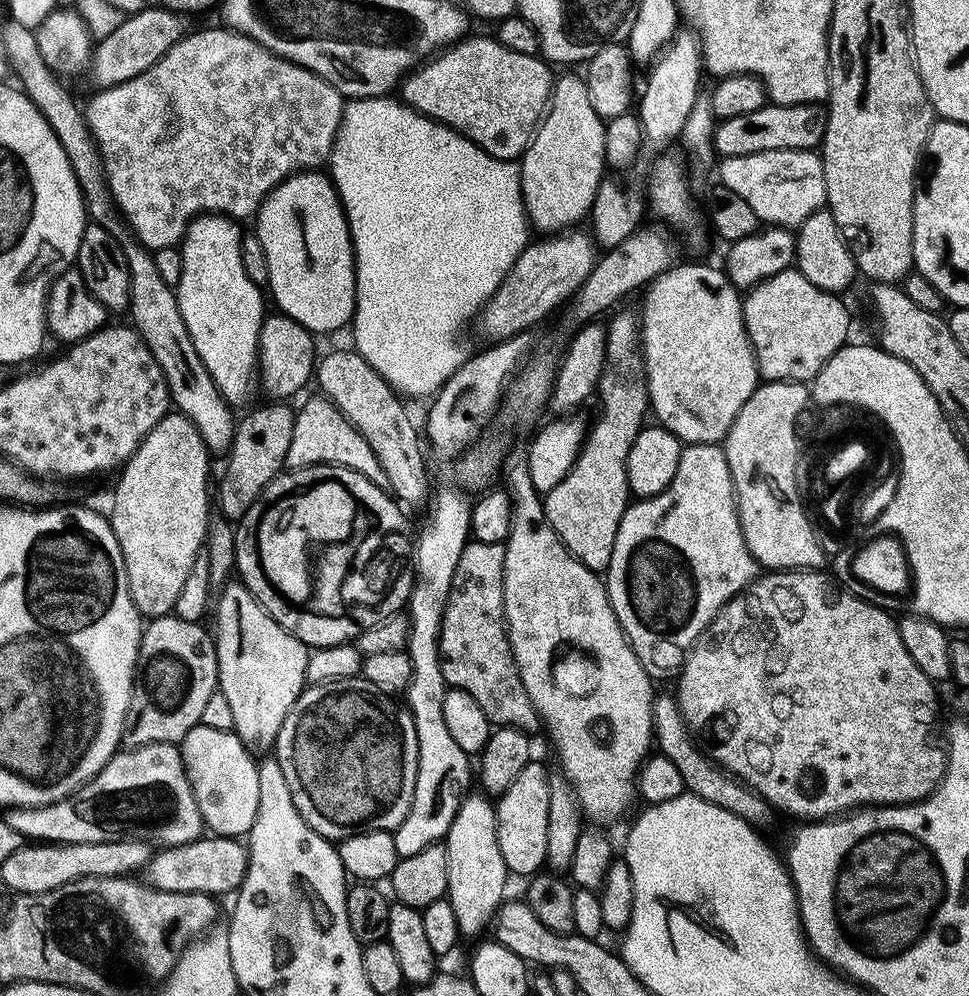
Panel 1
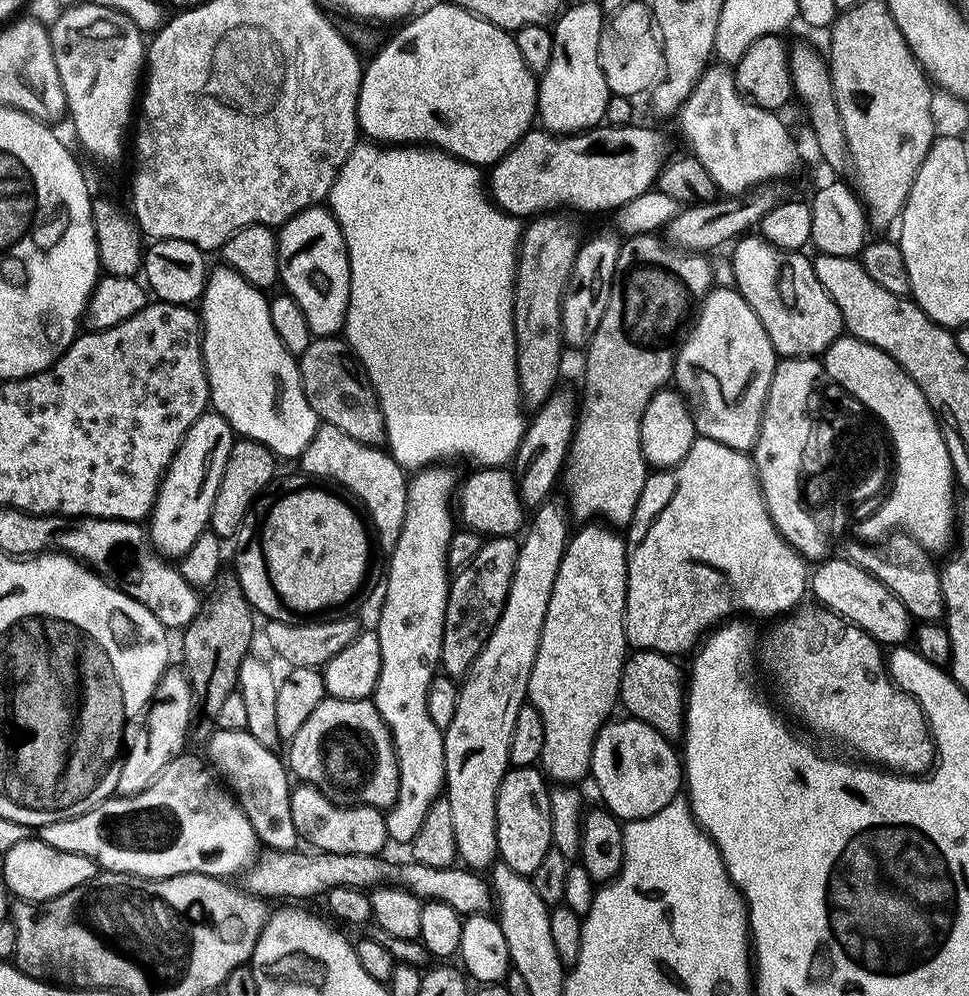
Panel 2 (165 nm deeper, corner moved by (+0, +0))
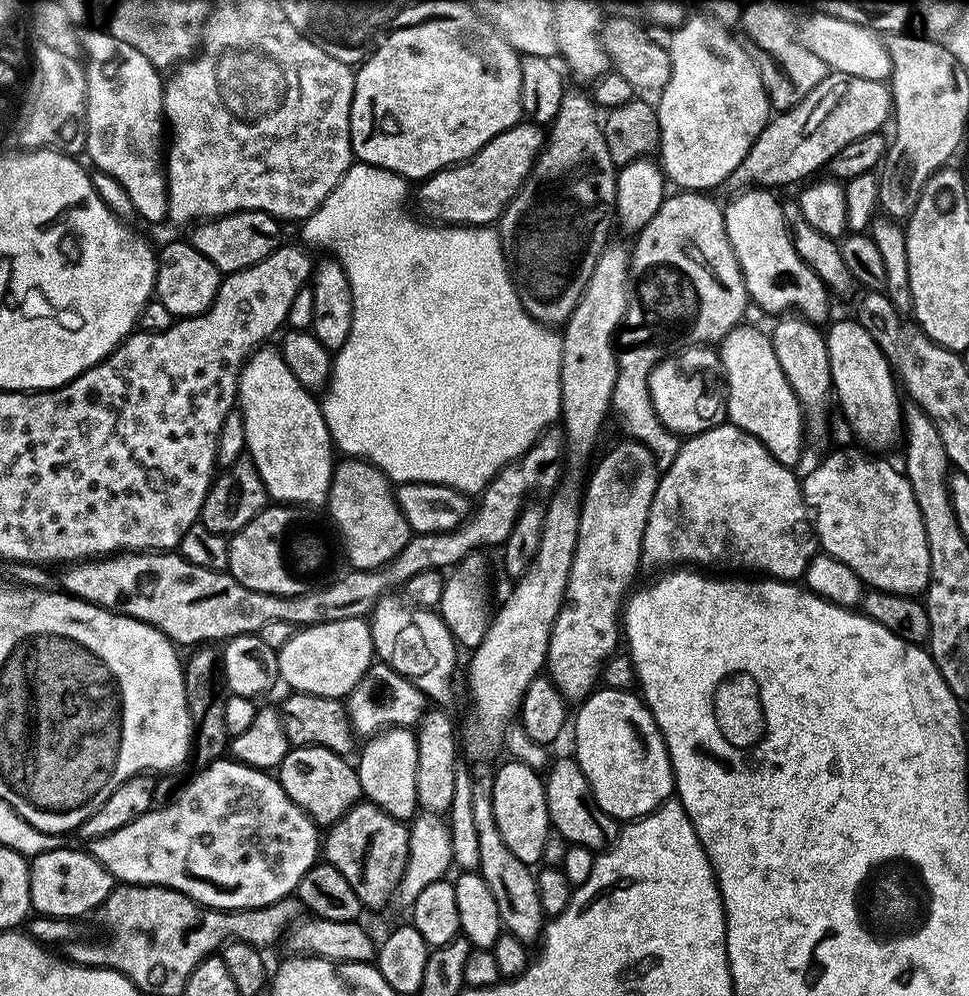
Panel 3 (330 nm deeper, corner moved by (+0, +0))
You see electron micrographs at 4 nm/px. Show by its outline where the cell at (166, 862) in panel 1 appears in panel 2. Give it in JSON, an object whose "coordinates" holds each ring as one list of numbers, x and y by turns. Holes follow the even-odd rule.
{"coordinates":[[308,850,308,853,300,851,265,851,256,863,243,873,244,891,250,893,251,896,261,898,289,896,292,899,289,901,304,902,300,900,308,900,311,896,323,897,338,886,350,886,361,890,395,886,414,894,422,902,446,903,464,918,487,913,494,904,489,881,483,875,464,866,435,868,434,866,422,866,415,862,395,864,392,860,383,860,385,857,380,854,367,856,366,854,330,854,319,850]]}

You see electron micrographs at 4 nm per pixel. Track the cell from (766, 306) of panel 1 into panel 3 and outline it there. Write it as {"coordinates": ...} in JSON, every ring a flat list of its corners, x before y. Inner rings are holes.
{"coordinates":[[749,186,735,195,729,204,723,205,724,221,730,246,734,246,734,254,746,282,749,301,764,312,795,314,817,326,823,325,823,320,828,316,830,293,818,274,814,274,814,270,798,258,798,250,794,250,794,242,788,235,781,201,776,201,777,193,767,188]]}

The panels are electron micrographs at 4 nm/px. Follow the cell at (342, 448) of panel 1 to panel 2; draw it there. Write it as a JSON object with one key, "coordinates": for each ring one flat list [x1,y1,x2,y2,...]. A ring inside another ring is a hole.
{"coordinates":[[321,423,310,438,310,444,306,446,304,453,298,457,299,464,299,471,303,475,320,482,341,484,336,486,343,489,349,497,357,496,364,503,362,512,370,525,375,547,377,544,384,554,391,554,398,542,398,534,402,532,402,522,406,516,409,481,405,469,400,467,400,463,392,455,383,447,363,444,338,427]]}

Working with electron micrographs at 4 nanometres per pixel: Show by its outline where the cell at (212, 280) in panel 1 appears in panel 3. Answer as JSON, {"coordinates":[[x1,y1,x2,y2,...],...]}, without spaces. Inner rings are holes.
{"coordinates":[[261,346,248,357,240,370,240,390,238,393,238,411,244,417,246,426,247,455,254,462,269,497,284,506,309,504,316,508,325,503,332,481,334,445,332,435,324,421,320,409,320,400,292,373,281,353,272,346]]}

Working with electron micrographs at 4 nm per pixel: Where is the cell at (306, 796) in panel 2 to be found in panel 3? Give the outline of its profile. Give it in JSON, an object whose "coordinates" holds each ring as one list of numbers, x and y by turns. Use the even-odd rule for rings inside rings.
{"coordinates":[[318,746,289,747,286,758,282,758,278,779,282,790,290,794,292,801,317,824,331,826,338,823,361,799,360,779,355,767,347,764,339,752,331,752]]}

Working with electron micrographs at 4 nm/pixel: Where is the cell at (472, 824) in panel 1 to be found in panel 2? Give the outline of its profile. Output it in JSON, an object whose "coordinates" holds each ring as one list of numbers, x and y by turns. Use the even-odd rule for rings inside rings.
{"coordinates":[[545,500,527,521,524,540,522,536,519,541,520,553,510,594,482,650,468,669,468,675,459,685,454,722,443,729,444,782,454,818,456,855,472,870,491,869,498,856,496,792,510,767,508,755,514,722,518,718,518,710,526,702,530,670,538,654,554,578,562,562,564,545,570,539,570,516,565,505,557,500]]}

